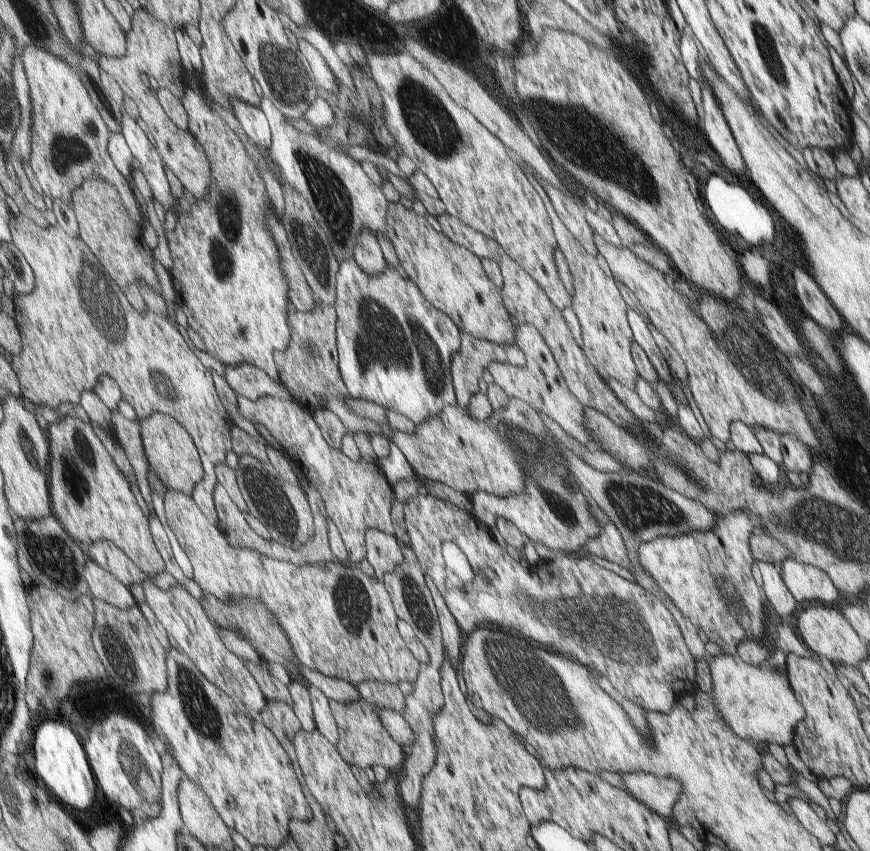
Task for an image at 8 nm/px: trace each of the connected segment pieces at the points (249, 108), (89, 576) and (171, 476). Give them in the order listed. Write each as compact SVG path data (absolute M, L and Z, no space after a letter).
M233 97L230 104L234 109L234 116L251 142L254 142L261 149L269 149L272 145L273 137L265 111L261 107L256 107L237 97Z
M91 558L85 561L85 568L79 568L79 573L87 583L90 595L103 600L107 607L117 607L119 610L129 610L136 605L131 590L122 580L98 565Z
M156 412L139 421L143 448L157 474L171 491L181 491L193 496L194 488L205 476L204 466L193 437L172 416Z

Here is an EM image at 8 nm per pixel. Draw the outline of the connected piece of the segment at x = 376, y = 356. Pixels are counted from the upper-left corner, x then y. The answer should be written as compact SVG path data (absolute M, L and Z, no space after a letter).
M355 258L343 261L340 264L338 272L338 301L335 306L338 312L338 351L340 354L340 371L344 378L348 391L353 399L363 399L378 405L387 410L396 410L403 416L410 418L416 426L422 425L429 419L435 418L438 414L448 406L457 406L455 390L452 386L451 362L455 354L460 350L460 333L461 331L449 317L438 311L428 298L425 298L423 291L407 276L405 277L400 271L389 267L385 273L378 277L369 275L359 266Z

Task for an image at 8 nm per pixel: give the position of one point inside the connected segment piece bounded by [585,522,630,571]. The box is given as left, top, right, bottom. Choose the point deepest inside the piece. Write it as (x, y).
(609, 545)

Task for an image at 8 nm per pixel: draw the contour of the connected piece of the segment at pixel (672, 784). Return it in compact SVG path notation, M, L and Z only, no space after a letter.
M620 773L620 778L624 790L634 799L640 800L661 818L670 817L681 790L677 779L649 773Z

